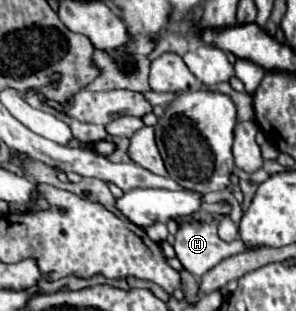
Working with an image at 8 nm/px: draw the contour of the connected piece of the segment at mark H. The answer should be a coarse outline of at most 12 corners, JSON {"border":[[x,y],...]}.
{"border":[[218,217],[178,223],[174,251],[196,277],[246,249]]}

